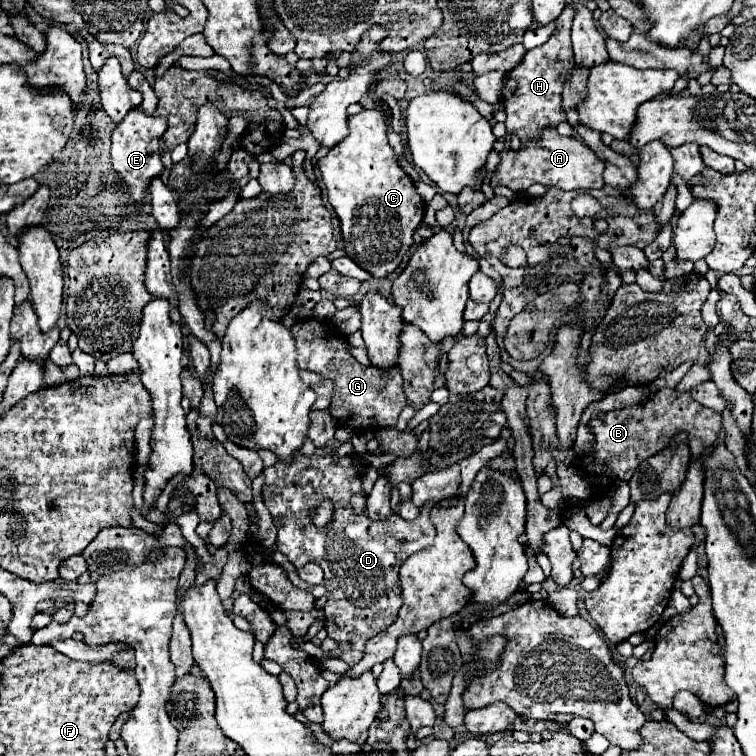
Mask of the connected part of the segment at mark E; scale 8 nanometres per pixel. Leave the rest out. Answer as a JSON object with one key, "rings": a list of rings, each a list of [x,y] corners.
{"rings":[[[132,108],[112,132],[112,166],[120,174],[120,178],[130,184],[130,194],[134,202],[142,202],[150,178],[162,174],[164,170],[164,164],[160,162],[158,140],[166,132],[166,128],[166,118],[150,116],[142,108]]]}

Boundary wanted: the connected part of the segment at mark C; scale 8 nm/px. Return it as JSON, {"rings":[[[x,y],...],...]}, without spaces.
{"rings":[[[374,108],[362,110],[360,114],[350,116],[348,124],[350,124],[350,134],[342,142],[338,142],[334,148],[330,148],[330,152],[324,158],[318,160],[318,168],[322,172],[322,182],[326,184],[328,202],[332,204],[334,212],[340,218],[346,254],[366,272],[382,278],[398,268],[404,254],[414,244],[412,234],[424,220],[426,204],[416,192],[416,186],[412,184],[410,176],[406,176],[398,160],[394,158],[394,150],[388,146],[384,114]]]}

